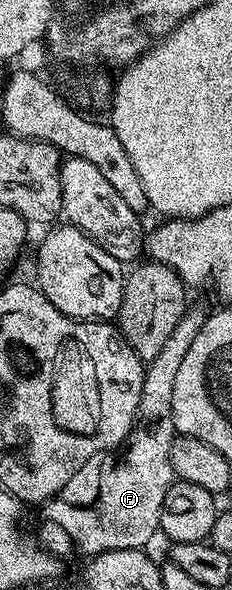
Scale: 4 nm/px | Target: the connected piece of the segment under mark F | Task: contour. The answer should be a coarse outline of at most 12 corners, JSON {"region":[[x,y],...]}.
{"region":[[188,307],[141,375],[114,466],[90,460],[44,503],[85,553],[140,550],[173,485],[175,375]]}

